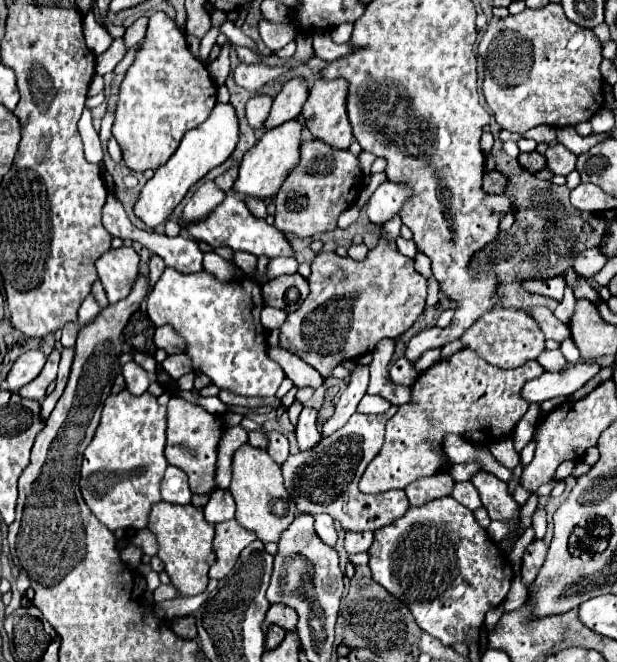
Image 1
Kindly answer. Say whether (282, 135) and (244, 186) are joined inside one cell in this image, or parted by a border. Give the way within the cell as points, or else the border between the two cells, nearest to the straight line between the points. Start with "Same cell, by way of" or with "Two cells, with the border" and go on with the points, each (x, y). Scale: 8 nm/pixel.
Same cell, by way of (255, 175)

